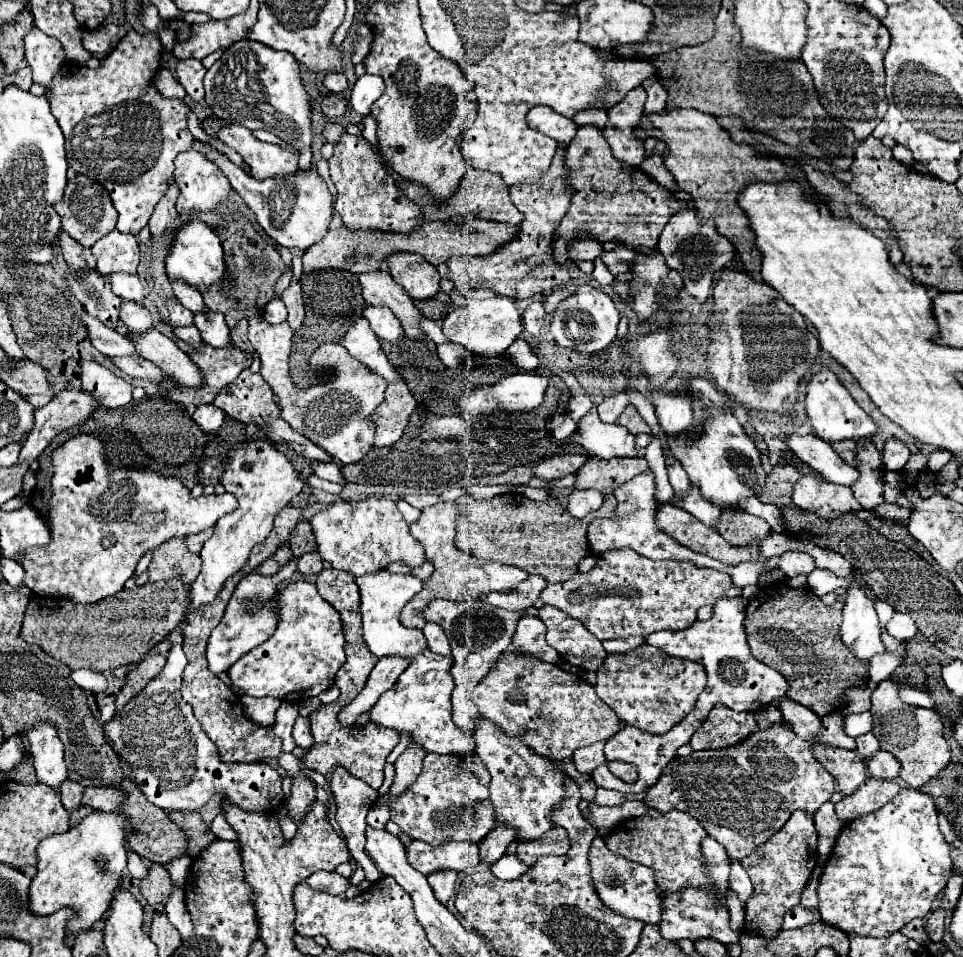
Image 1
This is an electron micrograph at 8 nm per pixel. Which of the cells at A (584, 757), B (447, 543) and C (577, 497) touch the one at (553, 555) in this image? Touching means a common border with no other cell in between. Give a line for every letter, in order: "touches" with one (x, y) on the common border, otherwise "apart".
A: apart
B: touches (475, 555)
C: touches (571, 515)

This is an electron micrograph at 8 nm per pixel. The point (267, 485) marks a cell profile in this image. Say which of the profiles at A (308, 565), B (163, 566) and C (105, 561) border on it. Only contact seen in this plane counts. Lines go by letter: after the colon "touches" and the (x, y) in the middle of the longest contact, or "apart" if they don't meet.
A: apart
B: touches (199, 571)
C: touches (230, 510)

